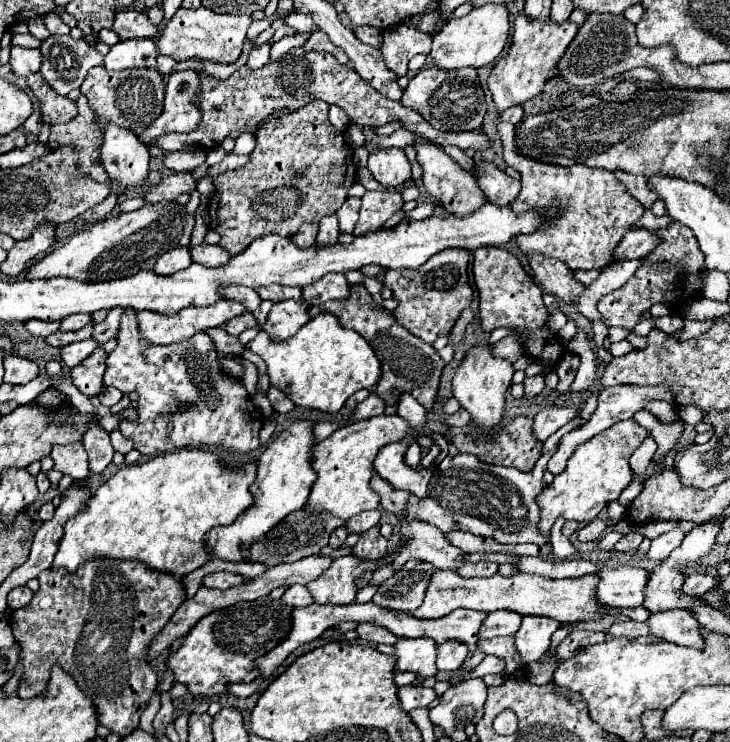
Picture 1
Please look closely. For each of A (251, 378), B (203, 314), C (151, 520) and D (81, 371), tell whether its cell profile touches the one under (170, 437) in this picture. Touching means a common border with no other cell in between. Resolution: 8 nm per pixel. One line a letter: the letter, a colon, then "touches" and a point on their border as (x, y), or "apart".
A: touches (246, 390)
B: touches (160, 344)
C: touches (173, 451)
D: touches (105, 370)

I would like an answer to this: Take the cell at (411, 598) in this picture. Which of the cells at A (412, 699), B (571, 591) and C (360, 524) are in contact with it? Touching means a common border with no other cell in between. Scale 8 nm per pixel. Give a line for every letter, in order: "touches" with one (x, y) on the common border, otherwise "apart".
A: apart
B: touches (424, 592)
C: apart

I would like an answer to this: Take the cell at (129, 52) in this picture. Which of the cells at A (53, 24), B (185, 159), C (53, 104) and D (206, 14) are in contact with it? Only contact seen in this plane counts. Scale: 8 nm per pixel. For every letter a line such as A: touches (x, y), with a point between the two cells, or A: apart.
A: apart
B: apart
C: apart
D: touches (156, 46)

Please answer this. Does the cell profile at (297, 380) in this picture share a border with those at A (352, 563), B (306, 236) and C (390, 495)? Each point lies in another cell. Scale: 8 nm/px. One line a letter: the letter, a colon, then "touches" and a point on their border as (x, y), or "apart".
A: apart
B: apart
C: apart

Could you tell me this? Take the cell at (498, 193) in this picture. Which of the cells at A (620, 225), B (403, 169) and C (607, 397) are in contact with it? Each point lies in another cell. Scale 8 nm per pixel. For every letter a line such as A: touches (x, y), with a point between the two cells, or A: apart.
A: touches (519, 190)
B: apart
C: apart

